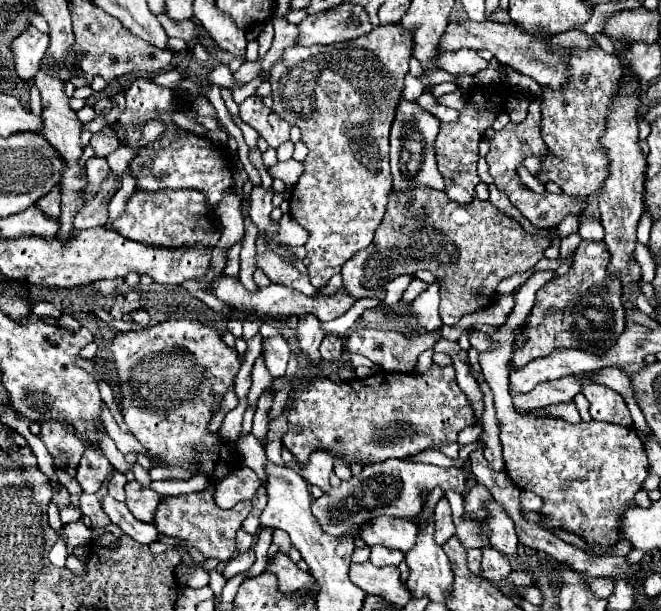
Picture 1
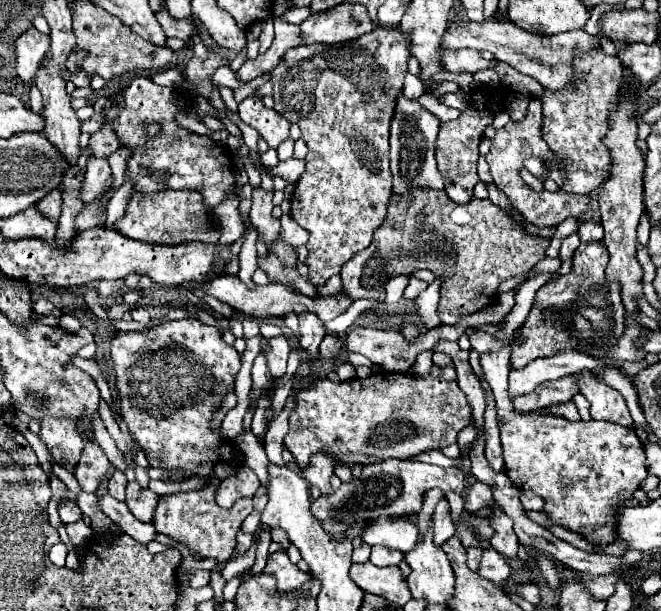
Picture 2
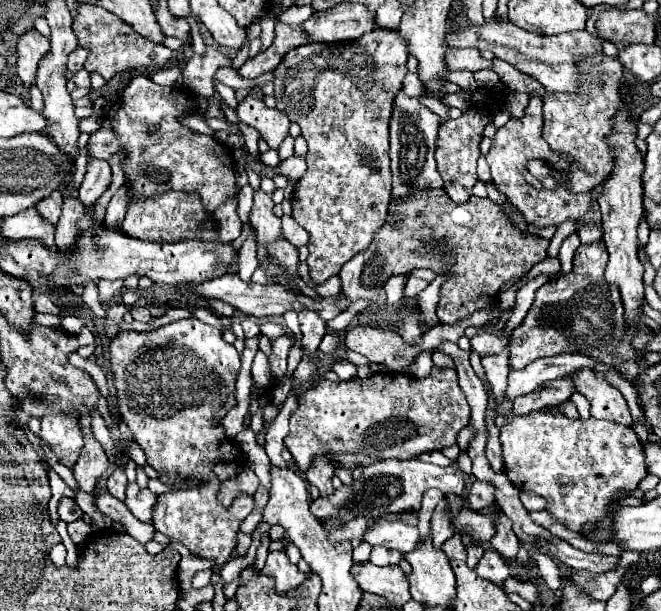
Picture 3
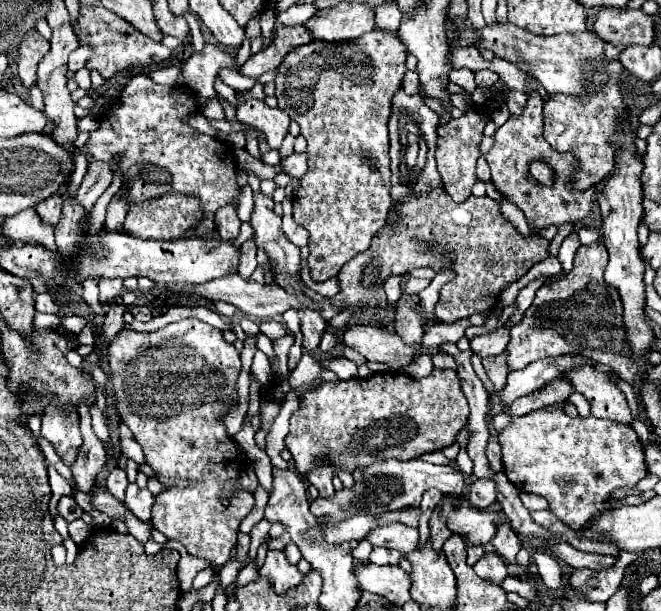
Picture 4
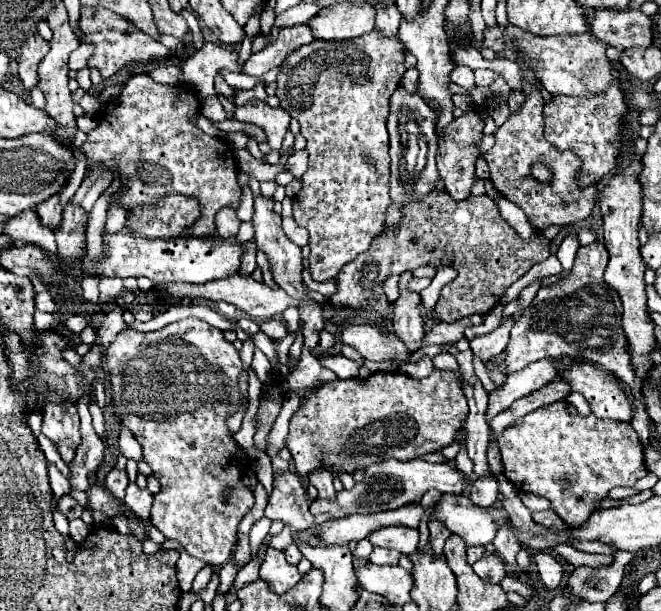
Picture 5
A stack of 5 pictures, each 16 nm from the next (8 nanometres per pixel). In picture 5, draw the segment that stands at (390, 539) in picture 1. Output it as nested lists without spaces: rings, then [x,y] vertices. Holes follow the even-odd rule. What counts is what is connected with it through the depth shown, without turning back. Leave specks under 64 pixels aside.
[[[386,526],[380,528],[376,532],[372,532],[372,536],[368,536],[368,540],[374,546],[380,548],[388,548],[388,550],[396,550],[400,554],[412,554],[416,552],[418,546],[418,530],[414,528],[404,528],[404,526]]]

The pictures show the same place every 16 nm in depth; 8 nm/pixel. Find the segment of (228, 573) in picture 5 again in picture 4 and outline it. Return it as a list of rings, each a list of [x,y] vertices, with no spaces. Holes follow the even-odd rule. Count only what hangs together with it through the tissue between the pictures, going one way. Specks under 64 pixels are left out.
[[[230,560],[230,562],[226,562],[226,564],[218,570],[218,576],[220,576],[220,590],[222,590],[222,592],[226,592],[228,586],[236,580],[238,570],[240,570],[242,566],[244,566],[244,564],[240,564],[240,562],[236,562],[236,560]]]

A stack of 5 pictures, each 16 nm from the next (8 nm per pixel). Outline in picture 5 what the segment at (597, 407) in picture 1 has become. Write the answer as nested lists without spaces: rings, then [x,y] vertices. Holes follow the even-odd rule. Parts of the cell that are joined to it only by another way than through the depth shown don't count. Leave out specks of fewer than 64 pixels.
[[[592,362],[576,364],[560,376],[574,392],[580,392],[598,418],[630,420],[632,408],[628,394],[620,388],[620,378]]]

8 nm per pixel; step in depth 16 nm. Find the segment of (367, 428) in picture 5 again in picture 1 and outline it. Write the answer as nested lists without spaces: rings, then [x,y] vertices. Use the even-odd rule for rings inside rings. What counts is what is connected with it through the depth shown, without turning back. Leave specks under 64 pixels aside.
[[[432,364],[432,368],[422,376],[376,372],[364,380],[352,378],[340,384],[328,378],[316,378],[308,384],[298,384],[290,396],[294,408],[288,414],[290,428],[288,434],[282,438],[282,444],[294,454],[298,464],[308,464],[308,456],[316,452],[316,448],[328,448],[328,452],[344,458],[348,464],[354,462],[372,464],[388,458],[404,460],[428,448],[442,448],[456,442],[458,432],[476,422],[472,406],[466,400],[466,394],[458,388],[456,372],[452,366],[440,368]]]

